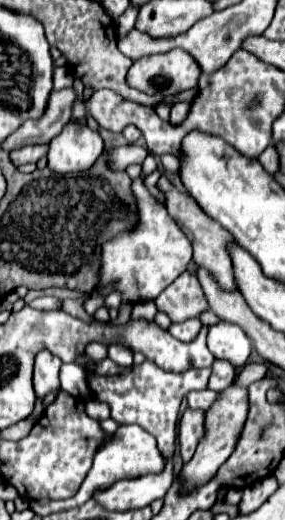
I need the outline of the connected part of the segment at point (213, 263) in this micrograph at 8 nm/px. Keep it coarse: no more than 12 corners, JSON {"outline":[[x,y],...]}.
{"outline":[[166,175],[157,181],[169,215],[193,245],[193,261],[223,289],[235,289],[219,227]]}

